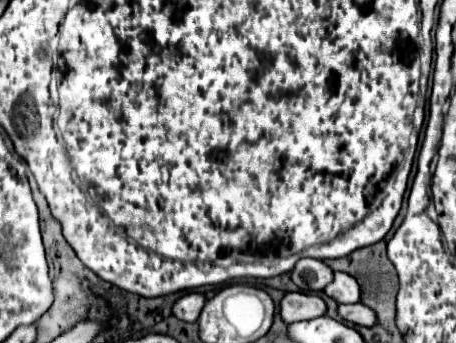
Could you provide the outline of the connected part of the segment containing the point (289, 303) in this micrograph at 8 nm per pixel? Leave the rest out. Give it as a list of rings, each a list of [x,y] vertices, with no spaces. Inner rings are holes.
[[[287,292],[279,304],[279,314],[285,324],[297,320],[311,320],[323,316],[327,312],[325,302],[315,294],[305,292]]]

